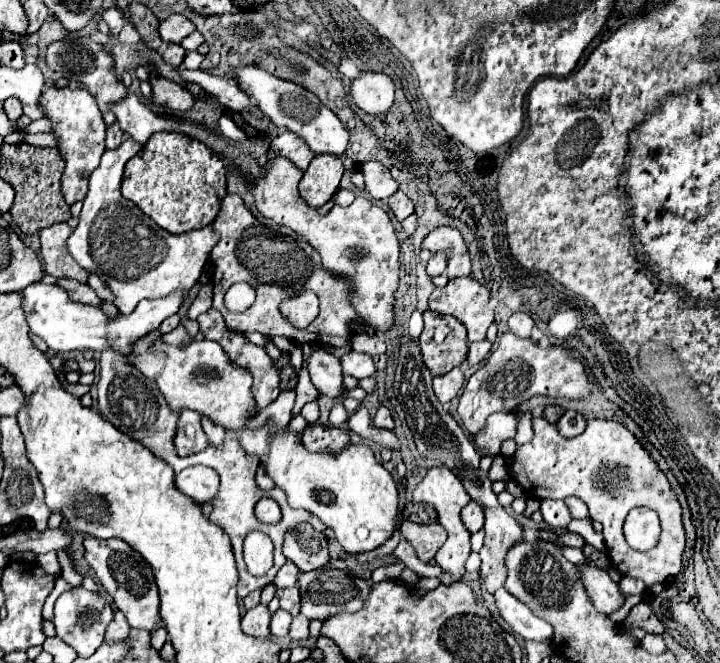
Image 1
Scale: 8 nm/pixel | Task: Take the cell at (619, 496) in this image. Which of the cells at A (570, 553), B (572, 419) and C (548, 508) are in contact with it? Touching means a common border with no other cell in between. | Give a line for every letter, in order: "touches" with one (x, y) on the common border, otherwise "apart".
A: apart
B: touches (570, 437)
C: touches (551, 498)

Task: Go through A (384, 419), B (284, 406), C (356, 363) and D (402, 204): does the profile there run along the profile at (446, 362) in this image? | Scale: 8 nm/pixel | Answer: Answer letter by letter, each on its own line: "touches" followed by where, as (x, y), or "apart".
A: apart
B: apart
C: apart
D: apart

